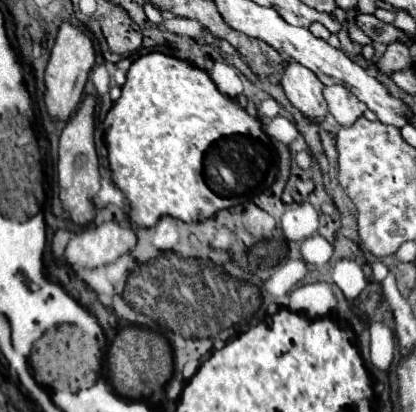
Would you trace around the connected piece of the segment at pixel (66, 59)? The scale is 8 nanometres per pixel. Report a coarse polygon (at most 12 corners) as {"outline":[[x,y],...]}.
{"outline":[[62,23],[44,71],[44,103],[68,121],[94,65],[92,41]]}

